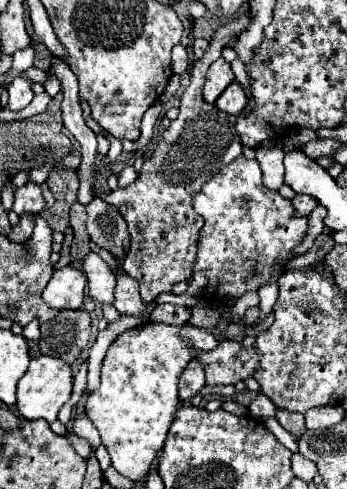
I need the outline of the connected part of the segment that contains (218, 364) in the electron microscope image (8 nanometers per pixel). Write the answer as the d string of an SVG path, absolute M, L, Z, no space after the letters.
M225 340L219 342L218 346L212 351L200 352L198 361L204 363L206 369L206 385L234 385L238 381L244 381L248 377L252 377L254 369L258 369L258 353L254 347L244 347L242 343L236 341Z

